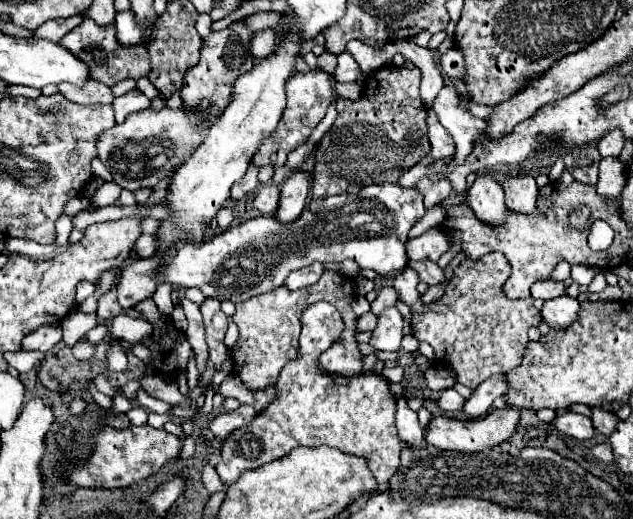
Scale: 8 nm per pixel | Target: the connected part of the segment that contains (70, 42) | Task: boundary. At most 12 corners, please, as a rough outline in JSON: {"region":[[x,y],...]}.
{"region":[[90,18],[60,44],[106,86],[150,72],[146,46],[124,48]]}

